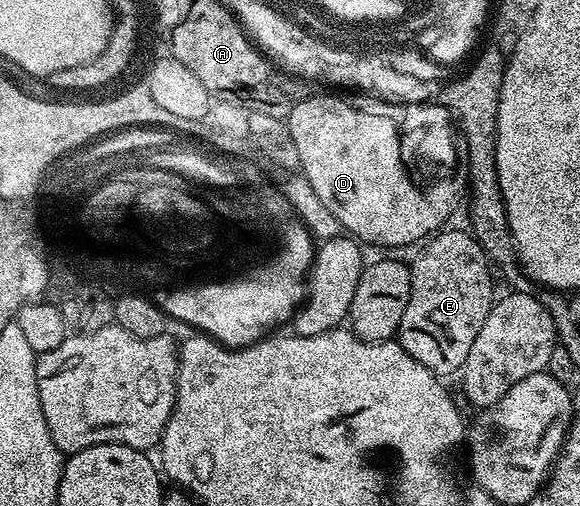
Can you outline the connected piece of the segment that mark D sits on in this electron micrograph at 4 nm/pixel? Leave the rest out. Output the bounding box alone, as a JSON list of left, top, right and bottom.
[287,92,459,246]

